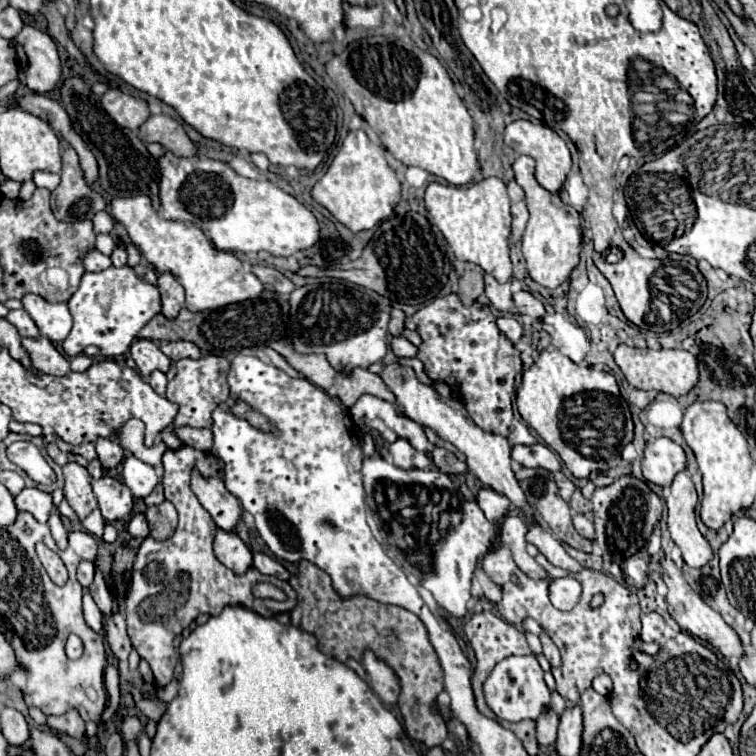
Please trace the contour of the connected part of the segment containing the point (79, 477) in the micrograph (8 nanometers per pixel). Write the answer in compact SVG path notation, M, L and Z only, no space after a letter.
M74 461L64 465L62 471L64 471L64 479L66 479L64 499L68 501L68 505L74 509L74 513L82 521L98 507L96 497L92 493L92 477L86 471L86 467L82 467Z

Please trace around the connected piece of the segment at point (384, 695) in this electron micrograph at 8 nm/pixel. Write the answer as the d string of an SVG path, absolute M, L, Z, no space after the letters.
M364 653L364 669L368 673L368 683L372 687L372 691L382 699L382 703L386 705L396 705L398 701L398 693L400 693L400 685L396 681L396 675L392 673L392 669L388 669L382 661L378 661L374 657L374 653Z

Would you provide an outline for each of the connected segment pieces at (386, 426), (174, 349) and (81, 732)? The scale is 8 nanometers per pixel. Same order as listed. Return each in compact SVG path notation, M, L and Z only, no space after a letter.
M364 395L350 407L348 413L358 427L376 429L386 441L404 437L410 441L414 449L422 453L430 453L432 449L432 443L424 435L424 427L412 421L410 417L400 415L396 407L384 399L378 399L374 395Z
M168 341L168 343L160 343L160 351L164 355L168 355L172 361L180 361L180 359L200 359L200 349L196 343L192 341Z
M76 709L66 711L64 715L52 715L48 717L48 727L60 733L66 733L74 739L84 739L86 737L86 729L84 729L84 719L80 717L80 713Z

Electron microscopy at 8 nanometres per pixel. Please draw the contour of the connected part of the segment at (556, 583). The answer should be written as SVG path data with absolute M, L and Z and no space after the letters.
M572 577L566 579L552 579L550 581L550 601L556 609L560 611L570 611L574 609L574 605L580 601L582 595L582 587L578 581L574 581Z

